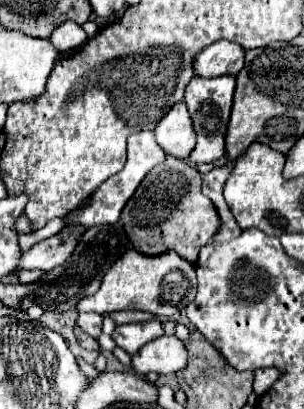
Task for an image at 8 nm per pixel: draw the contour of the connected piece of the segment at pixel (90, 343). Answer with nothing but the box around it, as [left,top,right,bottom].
[76,326,100,350]

